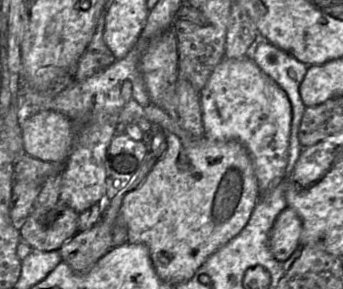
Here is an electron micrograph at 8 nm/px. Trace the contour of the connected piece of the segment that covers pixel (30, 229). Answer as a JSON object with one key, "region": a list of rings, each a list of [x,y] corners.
{"region":[[[58,202],[53,207],[33,208],[20,226],[21,241],[29,244],[33,250],[53,251],[59,248],[78,233],[77,222],[79,213]]]}

